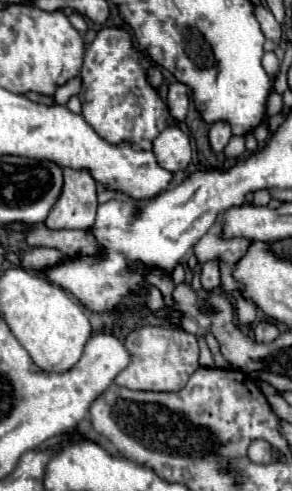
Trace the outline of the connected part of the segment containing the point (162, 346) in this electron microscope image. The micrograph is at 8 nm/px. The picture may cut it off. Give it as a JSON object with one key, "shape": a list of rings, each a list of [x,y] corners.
{"shape":[[[173,325],[141,327],[127,335],[125,347],[131,353],[131,363],[115,377],[119,387],[139,391],[179,391],[199,367],[197,337]]]}

